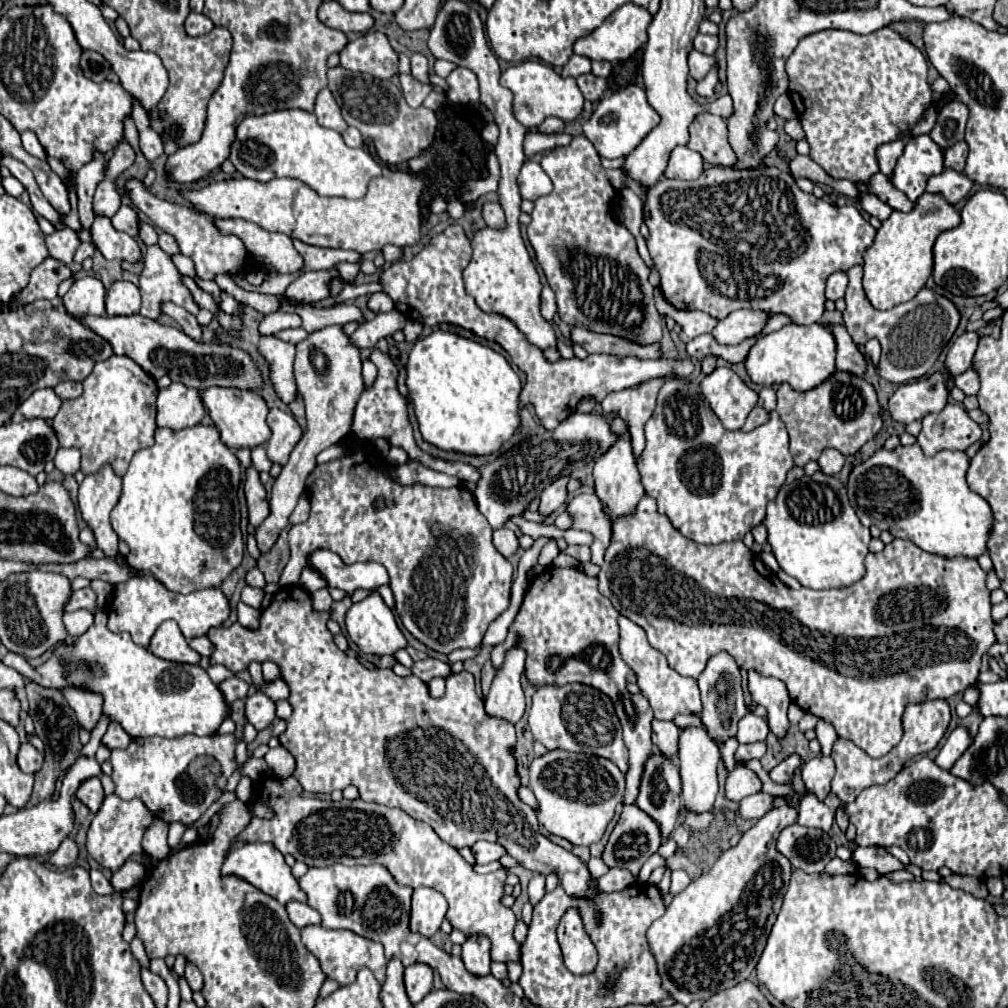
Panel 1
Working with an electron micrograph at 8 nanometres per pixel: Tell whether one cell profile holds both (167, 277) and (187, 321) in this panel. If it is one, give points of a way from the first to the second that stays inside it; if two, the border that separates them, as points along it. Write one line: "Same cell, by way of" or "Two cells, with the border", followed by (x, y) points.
Two cells, with the border (162, 314), (161, 304), (171, 301), (180, 307), (184, 307), (192, 315), (198, 316)

